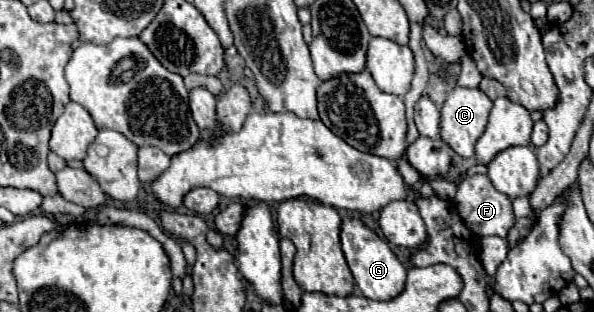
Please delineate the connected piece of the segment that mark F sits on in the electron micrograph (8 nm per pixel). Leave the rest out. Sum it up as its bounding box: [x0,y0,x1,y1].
[454,174,514,236]

